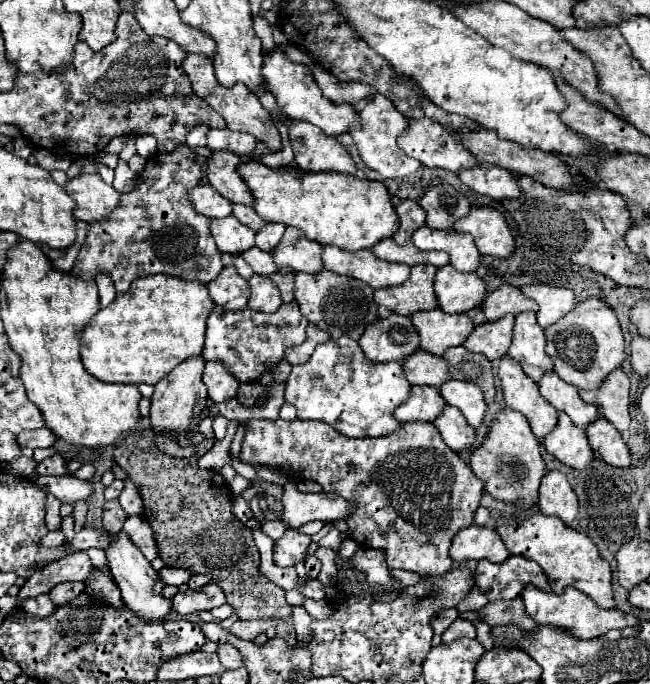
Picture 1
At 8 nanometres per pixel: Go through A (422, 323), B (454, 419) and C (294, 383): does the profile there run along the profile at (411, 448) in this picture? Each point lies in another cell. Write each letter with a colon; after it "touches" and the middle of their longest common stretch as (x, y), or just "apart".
A: apart
B: touches (444, 440)
C: touches (347, 435)

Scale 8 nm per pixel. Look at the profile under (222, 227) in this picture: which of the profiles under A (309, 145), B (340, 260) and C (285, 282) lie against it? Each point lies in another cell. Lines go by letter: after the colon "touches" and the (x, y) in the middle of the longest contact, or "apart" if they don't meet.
A: apart
B: apart
C: apart

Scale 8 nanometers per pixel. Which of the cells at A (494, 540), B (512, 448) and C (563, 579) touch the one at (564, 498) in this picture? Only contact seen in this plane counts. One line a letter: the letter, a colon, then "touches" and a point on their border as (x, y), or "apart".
A: apart
B: touches (538, 487)
C: touches (555, 515)

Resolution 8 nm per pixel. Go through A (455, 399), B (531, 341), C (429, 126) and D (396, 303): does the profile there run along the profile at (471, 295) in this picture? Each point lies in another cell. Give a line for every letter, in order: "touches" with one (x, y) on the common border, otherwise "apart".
A: apart
B: apart
C: apart
D: touches (434, 288)

